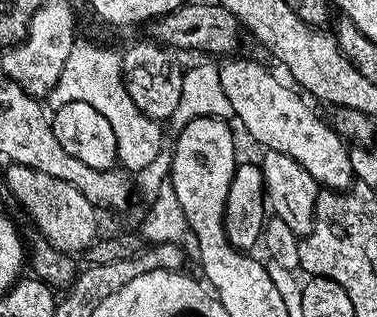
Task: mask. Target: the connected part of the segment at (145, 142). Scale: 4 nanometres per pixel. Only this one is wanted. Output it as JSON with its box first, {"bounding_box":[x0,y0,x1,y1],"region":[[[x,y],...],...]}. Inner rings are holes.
{"bounding_box":[45,41,165,169],"region":[[[79,41],[69,53],[65,71],[65,81],[52,88],[45,97],[46,102],[52,103],[52,108],[58,109],[69,102],[93,105],[93,109],[97,109],[97,113],[113,125],[113,137],[117,137],[117,159],[124,168],[131,169],[157,157],[157,153],[165,147],[164,128],[160,120],[145,117],[145,113],[133,105],[133,97],[129,97],[123,84],[123,72],[117,69],[117,55],[107,47]]]}

